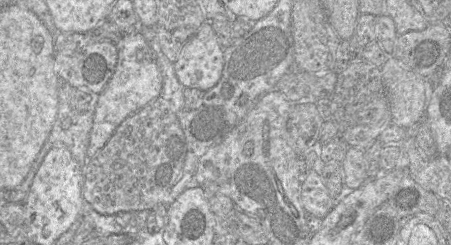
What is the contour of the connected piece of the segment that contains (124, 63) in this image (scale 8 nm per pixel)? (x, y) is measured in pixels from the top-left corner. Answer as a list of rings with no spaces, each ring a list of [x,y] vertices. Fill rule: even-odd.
[[[136,30],[125,33],[118,46],[118,60],[113,76],[98,97],[93,128],[87,150],[88,160],[94,158],[108,143],[120,124],[129,116],[160,96],[162,77],[155,56],[145,38]]]

